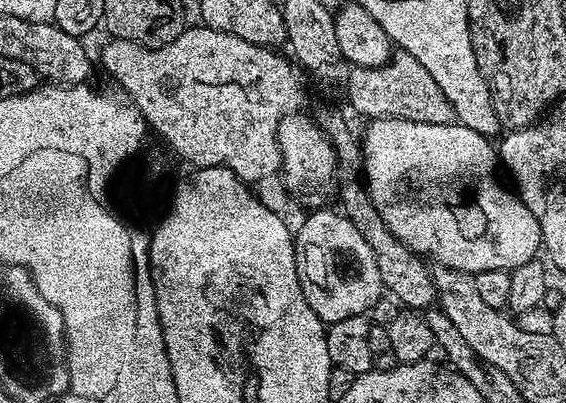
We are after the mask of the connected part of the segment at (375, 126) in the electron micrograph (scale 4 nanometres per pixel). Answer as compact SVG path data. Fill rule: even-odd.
M373 118L367 123L368 127L364 130L362 137L362 149L364 151L364 181L368 183L368 195L382 220L386 220L386 228L398 236L402 244L409 246L415 254L433 258L433 263L461 270L470 275L487 270L506 270L513 271L522 264L533 261L537 257L536 253L541 253L542 243L540 240L540 229L538 220L534 220L534 212L524 206L524 201L520 199L511 189L508 190L496 179L496 166L498 170L498 154L487 137L470 128L459 124L447 126L446 124L422 124L414 120L405 118Z

